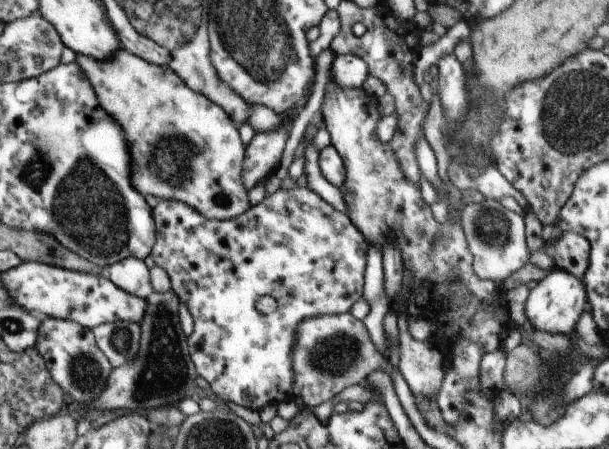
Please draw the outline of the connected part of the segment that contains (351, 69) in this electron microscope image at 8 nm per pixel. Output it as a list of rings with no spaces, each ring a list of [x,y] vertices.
[[[353,54],[335,57],[331,77],[342,88],[362,88],[364,80],[370,78],[366,62]]]

